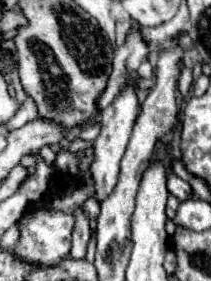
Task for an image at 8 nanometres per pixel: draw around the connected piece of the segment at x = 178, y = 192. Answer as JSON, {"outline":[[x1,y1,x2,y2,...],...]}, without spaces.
{"outline":[[168,174,168,192,174,194,180,202,188,200,192,196,192,188,188,182,184,182,182,178,178,178,176,174]]}

